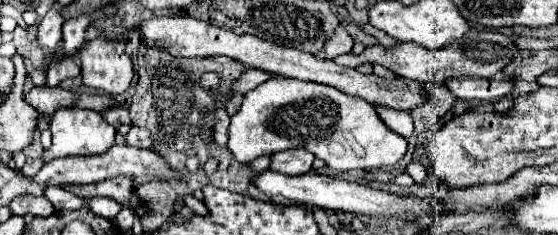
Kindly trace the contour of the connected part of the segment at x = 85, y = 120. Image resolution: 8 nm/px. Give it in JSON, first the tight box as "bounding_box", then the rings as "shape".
{"bounding_box":[43,107,115,165],"shape":[[[63,107],[51,113],[51,133],[53,143],[47,151],[43,151],[43,165],[57,159],[57,157],[69,157],[69,155],[101,155],[111,145],[115,145],[115,127],[111,127],[101,113],[91,109],[79,109],[79,107]]]}

